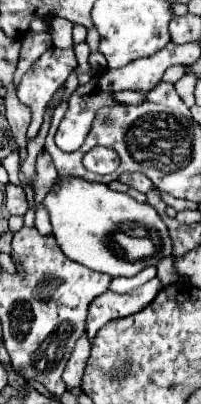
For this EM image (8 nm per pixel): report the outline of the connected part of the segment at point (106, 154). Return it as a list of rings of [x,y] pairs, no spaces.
[[[95,147],[83,157],[83,165],[93,173],[113,173],[119,167],[119,157],[115,149]]]

